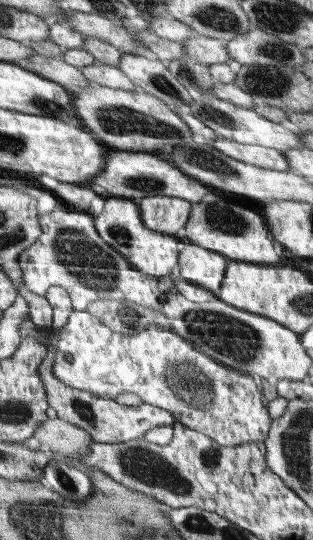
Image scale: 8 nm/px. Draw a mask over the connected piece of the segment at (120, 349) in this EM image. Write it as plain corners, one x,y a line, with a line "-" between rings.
74,310
68,324
56,336
52,328
44,328
32,321
31,314
22,324
22,339
36,337
46,345
48,356
50,349
58,349
58,356
54,362
54,375
62,383
72,389
92,392
101,398
112,398
122,393
137,393
143,403
155,405
170,410
177,422
182,422
190,428
198,430
214,439
219,445
238,447
251,442
265,442
273,424
273,417
268,413
262,391
256,385
256,379
240,370
224,365
214,358
201,353
192,342
177,335
172,329
164,331
158,325
136,334
122,334
106,326
89,311

